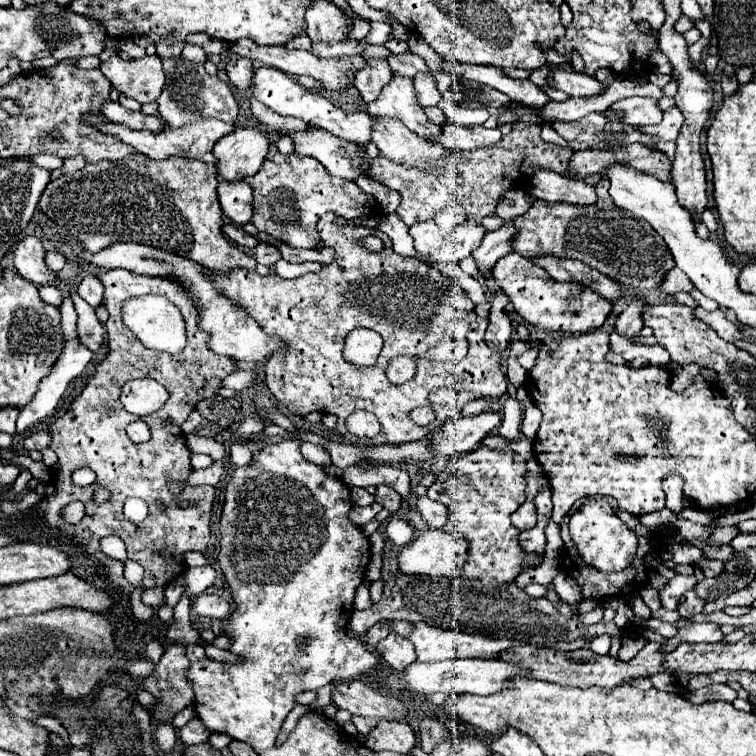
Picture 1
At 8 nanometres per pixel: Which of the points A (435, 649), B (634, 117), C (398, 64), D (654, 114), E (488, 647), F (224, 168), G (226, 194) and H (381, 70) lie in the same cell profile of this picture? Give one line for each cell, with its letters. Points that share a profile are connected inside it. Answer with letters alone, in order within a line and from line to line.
A E
B D
C
F
G
H

